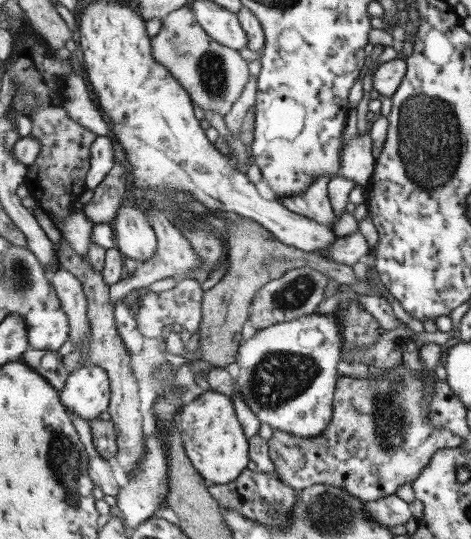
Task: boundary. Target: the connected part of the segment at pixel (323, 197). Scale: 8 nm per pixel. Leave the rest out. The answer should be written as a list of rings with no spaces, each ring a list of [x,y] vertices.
[[[328,175],[317,177],[307,190],[299,192],[299,194],[291,194],[281,198],[281,203],[287,209],[293,210],[295,213],[313,218],[325,226],[336,227],[339,219],[335,215],[331,198],[329,197],[329,184],[331,178]]]

